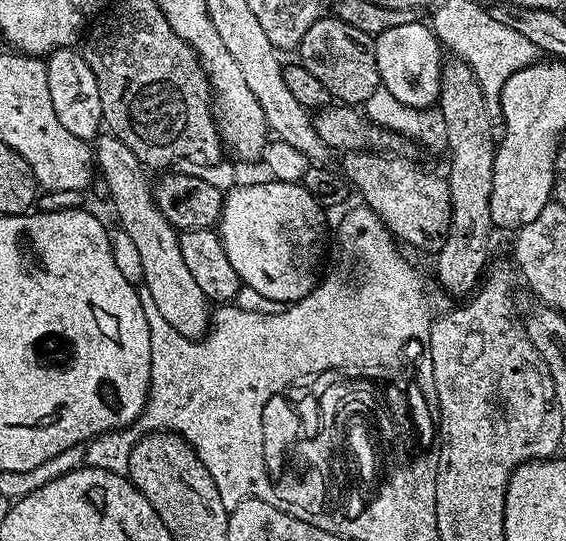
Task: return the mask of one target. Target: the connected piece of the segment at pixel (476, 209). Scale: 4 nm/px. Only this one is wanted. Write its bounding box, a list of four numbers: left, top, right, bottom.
[435,58,496,298]

